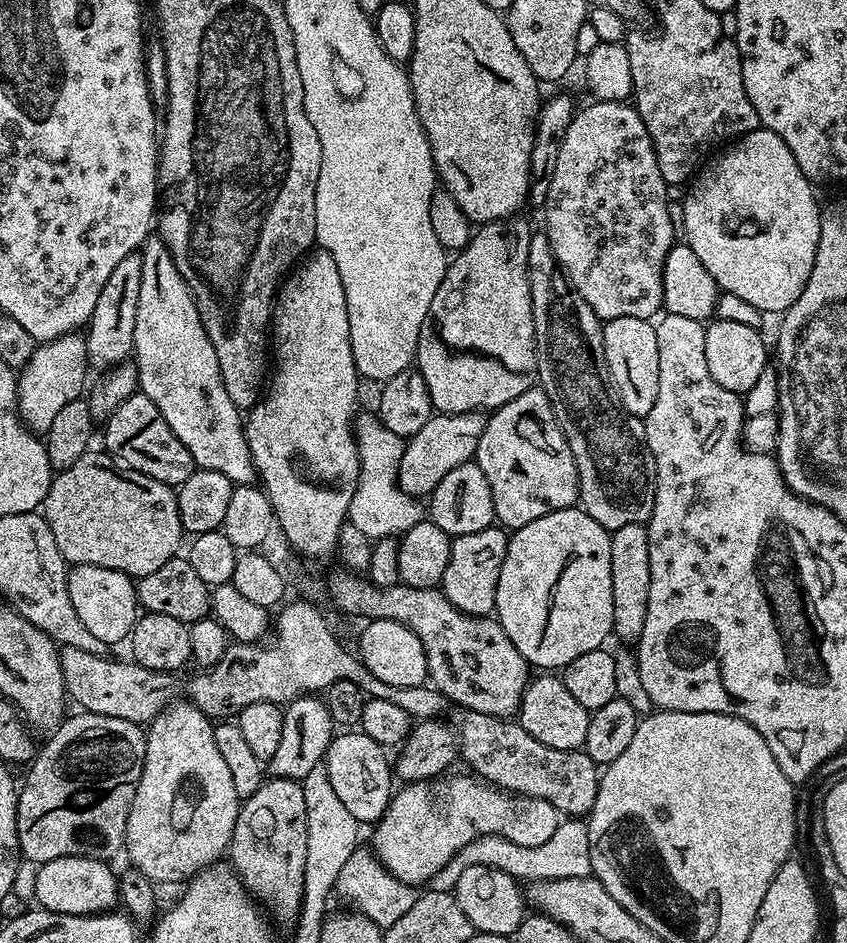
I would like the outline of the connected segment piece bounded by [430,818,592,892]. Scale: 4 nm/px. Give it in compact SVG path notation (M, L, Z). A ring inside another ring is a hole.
M580 818L561 819L560 828L542 846L518 846L518 842L510 842L505 836L479 836L474 838L462 850L452 856L430 881L430 886L436 892L452 892L462 876L462 870L470 870L470 866L490 866L494 870L502 870L515 876L520 882L537 880L554 880L564 878L582 878L592 876L590 862L590 834L587 823Z

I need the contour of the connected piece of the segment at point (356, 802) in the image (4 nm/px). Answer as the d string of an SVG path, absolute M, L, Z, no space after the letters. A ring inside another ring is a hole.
M344 730L333 735L328 753L323 758L326 774L330 774L330 786L334 786L338 799L361 826L379 822L394 795L394 768L387 754L383 745L361 730Z

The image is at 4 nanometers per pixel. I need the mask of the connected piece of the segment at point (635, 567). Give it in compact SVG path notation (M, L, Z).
M643 524L622 526L611 533L610 586L614 594L614 622L612 630L619 643L635 646L642 638L642 626L646 626L646 606L650 602L650 542L648 530Z

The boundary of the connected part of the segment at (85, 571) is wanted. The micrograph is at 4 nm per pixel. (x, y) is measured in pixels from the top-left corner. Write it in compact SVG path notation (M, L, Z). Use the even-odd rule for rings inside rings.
M78 564L69 571L68 589L70 590L70 602L74 602L74 610L78 618L82 618L82 623L86 625L86 630L94 634L104 644L115 646L129 639L132 628L138 619L138 601L136 598L136 584L133 577L125 572L110 570L106 566L94 566L93 564Z

